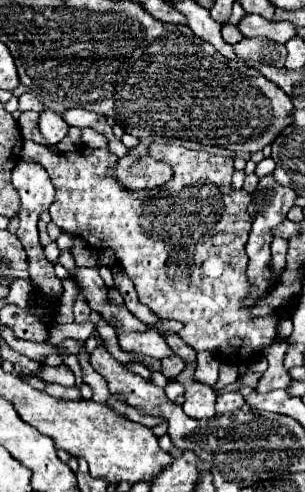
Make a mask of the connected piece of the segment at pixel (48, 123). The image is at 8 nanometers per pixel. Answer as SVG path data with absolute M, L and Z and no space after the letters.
M44 110L40 114L38 124L40 124L40 134L46 138L48 146L58 144L66 136L66 130L68 130L68 124L64 122L64 118L52 110Z

